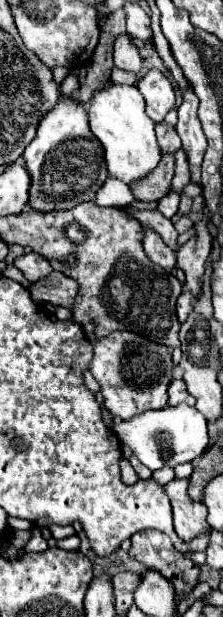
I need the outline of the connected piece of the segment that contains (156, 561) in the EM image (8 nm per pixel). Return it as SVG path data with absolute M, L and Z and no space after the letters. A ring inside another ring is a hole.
M147 529L135 533L131 537L129 555L169 579L177 589L177 601L181 601L183 595L197 585L199 567L175 551L171 539L161 531Z

